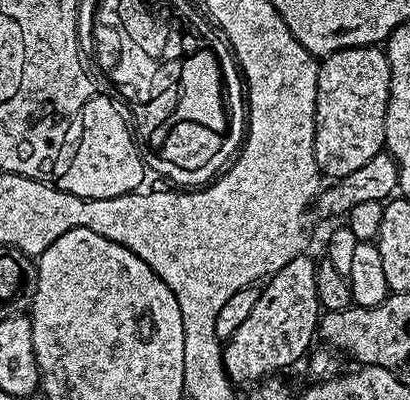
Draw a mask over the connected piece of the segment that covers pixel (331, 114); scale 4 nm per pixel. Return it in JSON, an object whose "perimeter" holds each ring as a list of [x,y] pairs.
{"perimeter":[[[380,47],[344,48],[320,61],[315,102],[315,162],[322,177],[340,178],[385,148],[389,57]]]}

